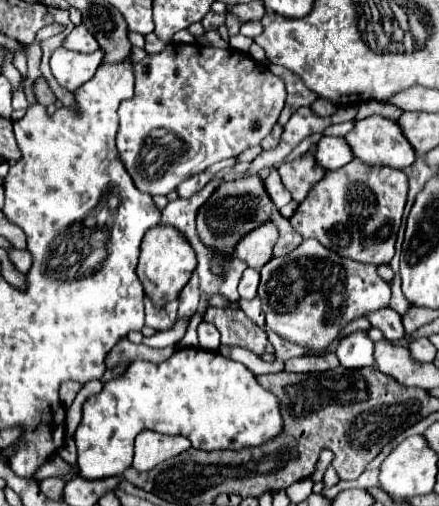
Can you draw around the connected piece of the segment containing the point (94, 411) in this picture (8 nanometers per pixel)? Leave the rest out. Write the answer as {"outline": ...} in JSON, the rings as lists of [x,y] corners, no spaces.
{"outline":[[[187,347],[187,349],[177,349],[167,361],[163,363],[149,363],[149,361],[135,361],[131,363],[125,373],[109,383],[103,385],[103,391],[95,397],[89,397],[83,405],[83,419],[75,431],[75,443],[77,443],[77,467],[79,467],[79,473],[81,477],[85,479],[107,479],[107,477],[115,477],[115,475],[123,475],[123,471],[130,467],[134,455],[134,441],[139,431],[143,429],[150,429],[157,433],[166,435],[183,435],[187,437],[195,449],[203,449],[203,451],[215,451],[215,449],[241,449],[241,447],[255,447],[255,445],[261,445],[269,439],[273,439],[275,435],[281,433],[283,429],[283,419],[281,419],[281,413],[279,413],[279,403],[277,403],[277,397],[269,391],[265,391],[257,381],[255,381],[255,375],[239,361],[233,361],[229,357],[223,357],[219,355],[217,351],[205,351],[205,349],[195,349],[195,347]]]}

